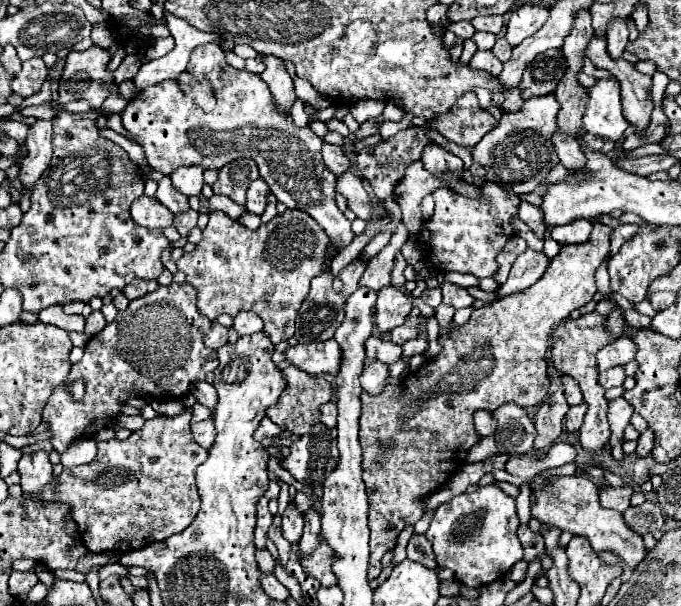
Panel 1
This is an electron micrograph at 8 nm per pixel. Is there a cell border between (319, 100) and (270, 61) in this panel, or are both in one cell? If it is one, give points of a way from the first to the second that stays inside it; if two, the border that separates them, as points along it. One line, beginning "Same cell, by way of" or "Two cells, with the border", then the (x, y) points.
Two cells, with the border (293, 78), (296, 96), (299, 99)

